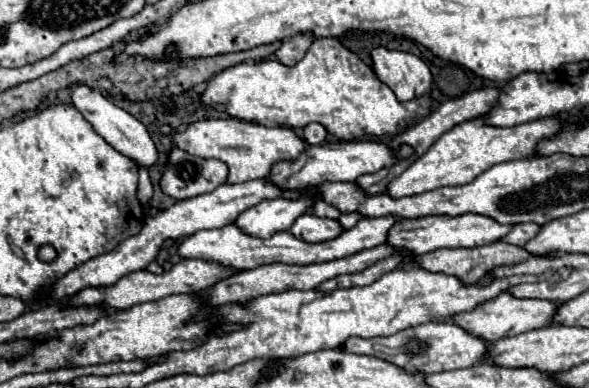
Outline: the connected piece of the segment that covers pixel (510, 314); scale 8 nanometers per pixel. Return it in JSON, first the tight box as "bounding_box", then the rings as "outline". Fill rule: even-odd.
{"bounding_box":[450,293,558,343],"outline":[[[500,293],[500,297],[488,299],[468,313],[458,313],[450,321],[454,325],[460,325],[464,331],[472,333],[474,337],[492,343],[492,341],[498,341],[502,337],[510,337],[510,335],[518,335],[518,333],[526,333],[526,331],[550,325],[552,323],[552,313],[556,311],[556,307],[558,307],[558,303],[554,303],[554,301],[516,299],[510,293]]]}

